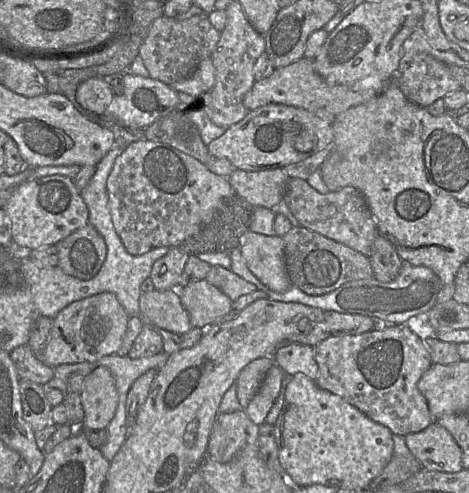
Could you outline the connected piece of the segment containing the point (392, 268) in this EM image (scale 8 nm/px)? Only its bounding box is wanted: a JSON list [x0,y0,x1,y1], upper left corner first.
[370,234,403,282]

